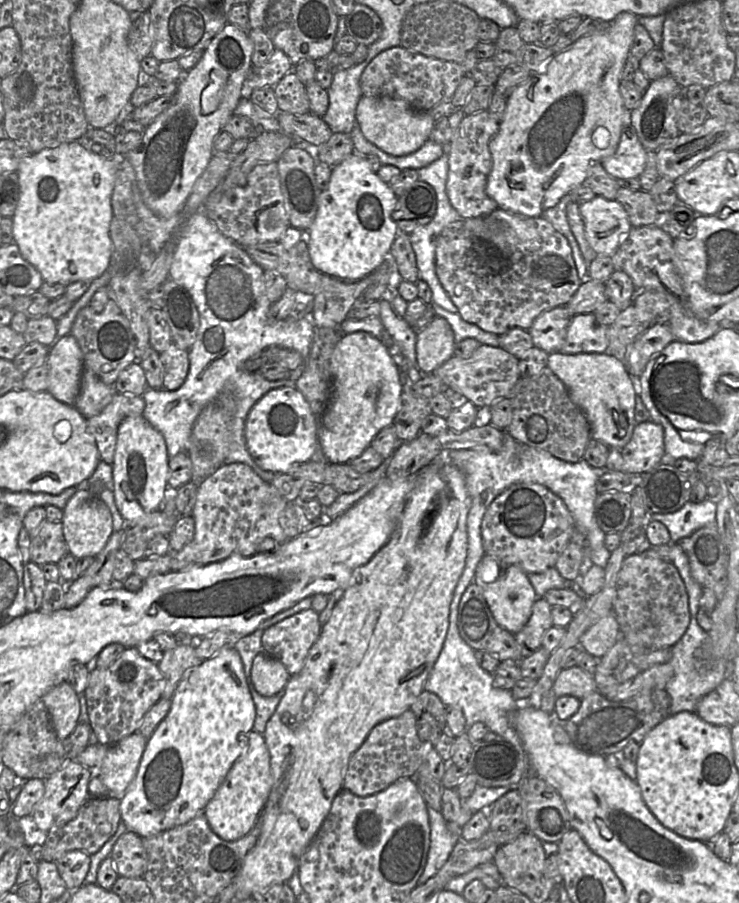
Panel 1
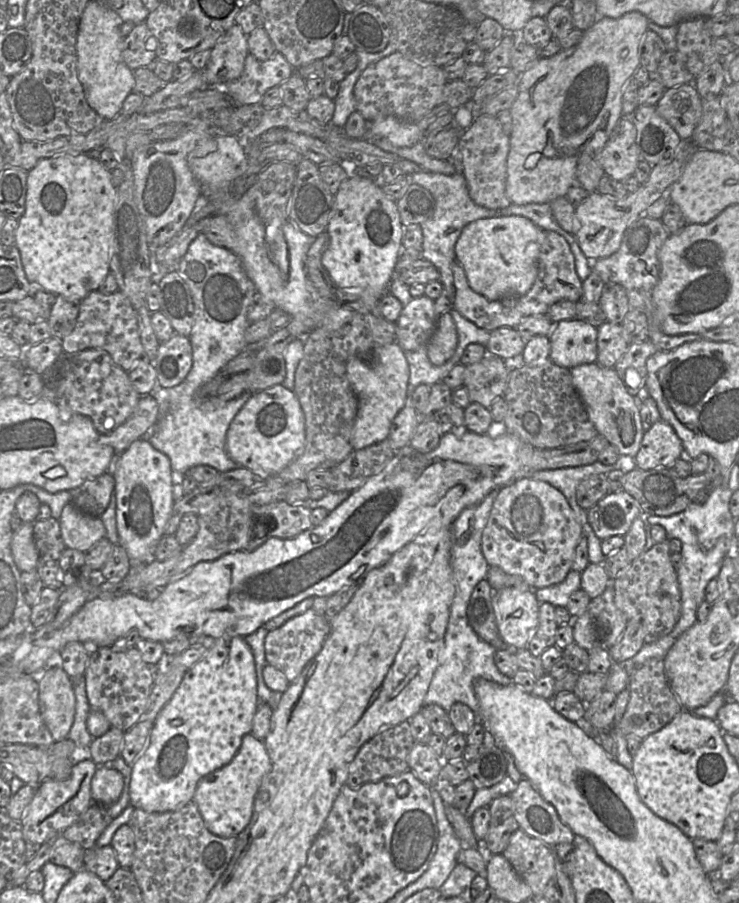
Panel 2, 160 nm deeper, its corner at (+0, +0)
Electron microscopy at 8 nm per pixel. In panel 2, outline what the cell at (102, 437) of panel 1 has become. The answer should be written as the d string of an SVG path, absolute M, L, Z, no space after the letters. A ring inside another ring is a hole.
M141 395L133 414L110 434L100 434L101 442L113 447L115 453L123 453L134 441L143 438L151 431L156 423L159 406L156 399L151 395Z

